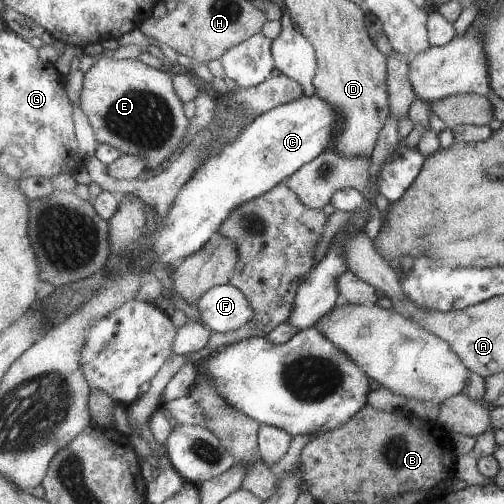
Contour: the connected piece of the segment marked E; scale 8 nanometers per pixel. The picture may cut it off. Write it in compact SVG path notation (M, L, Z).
M104 53L99 62L87 70L81 92L81 106L95 129L97 140L114 146L123 154L147 160L148 170L165 164L181 146L191 124L191 119L185 116L185 106L179 98L173 73L174 69L153 68L137 58L116 60L110 53Z

